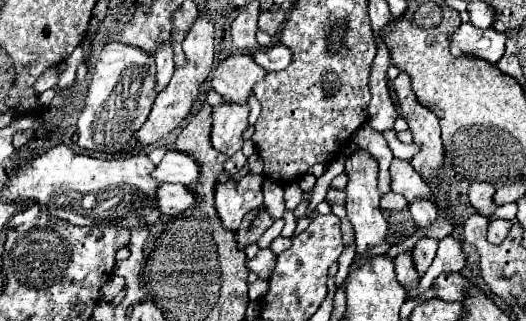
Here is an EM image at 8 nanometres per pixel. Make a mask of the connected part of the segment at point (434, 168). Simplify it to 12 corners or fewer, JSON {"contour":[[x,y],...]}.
{"contour":[[405,73],[393,81],[401,117],[419,153],[409,161],[439,187],[443,145],[439,121],[423,107]]}

